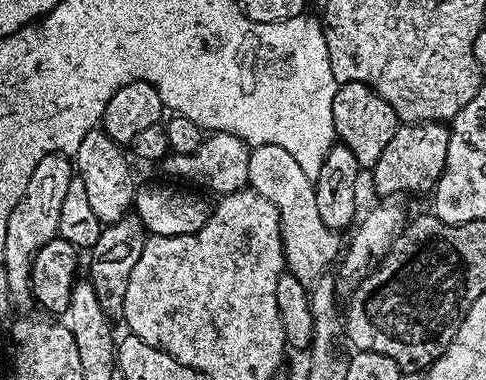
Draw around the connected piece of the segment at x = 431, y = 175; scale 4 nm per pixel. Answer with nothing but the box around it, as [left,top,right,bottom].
[370,122,450,198]

